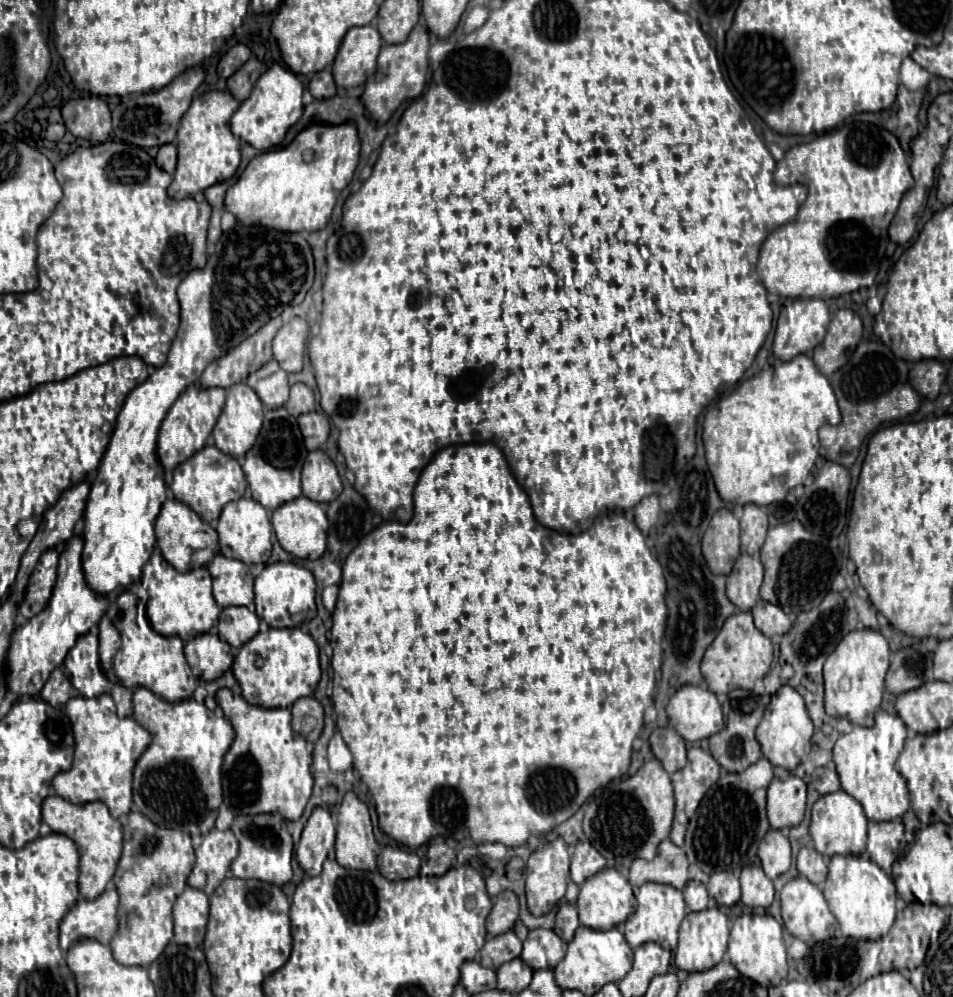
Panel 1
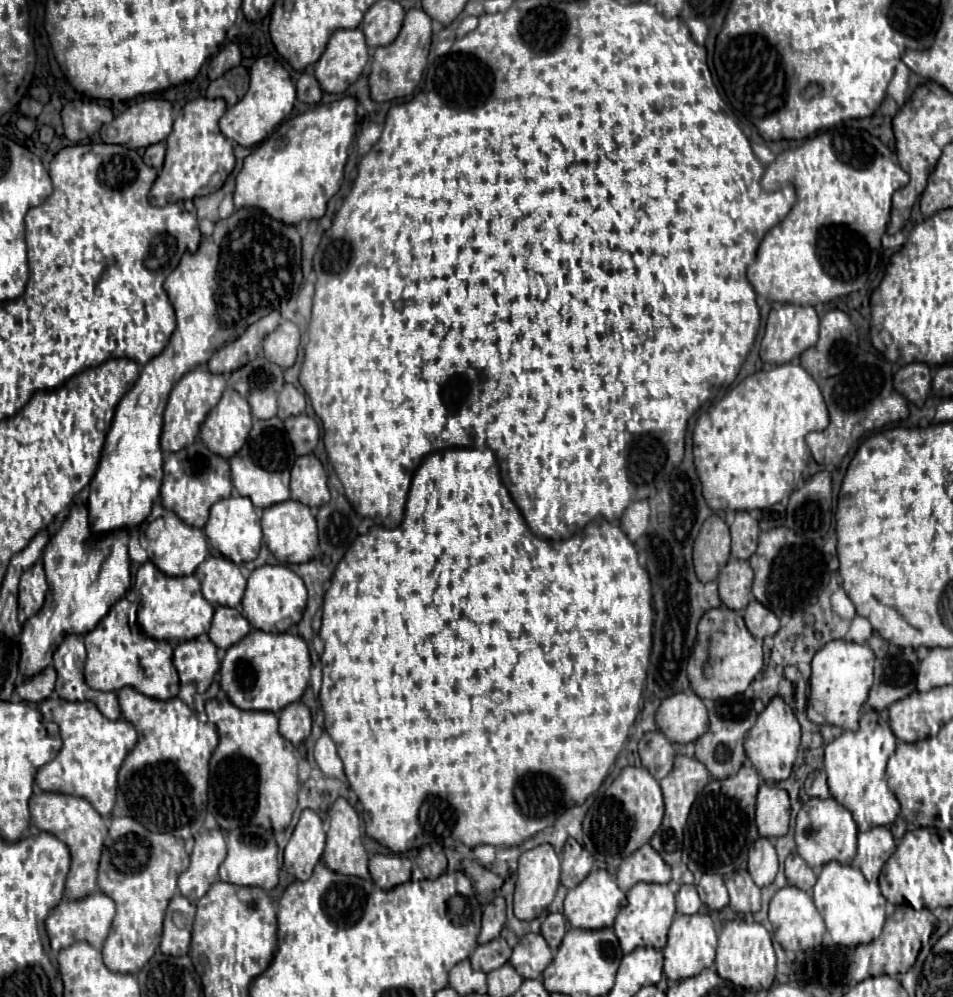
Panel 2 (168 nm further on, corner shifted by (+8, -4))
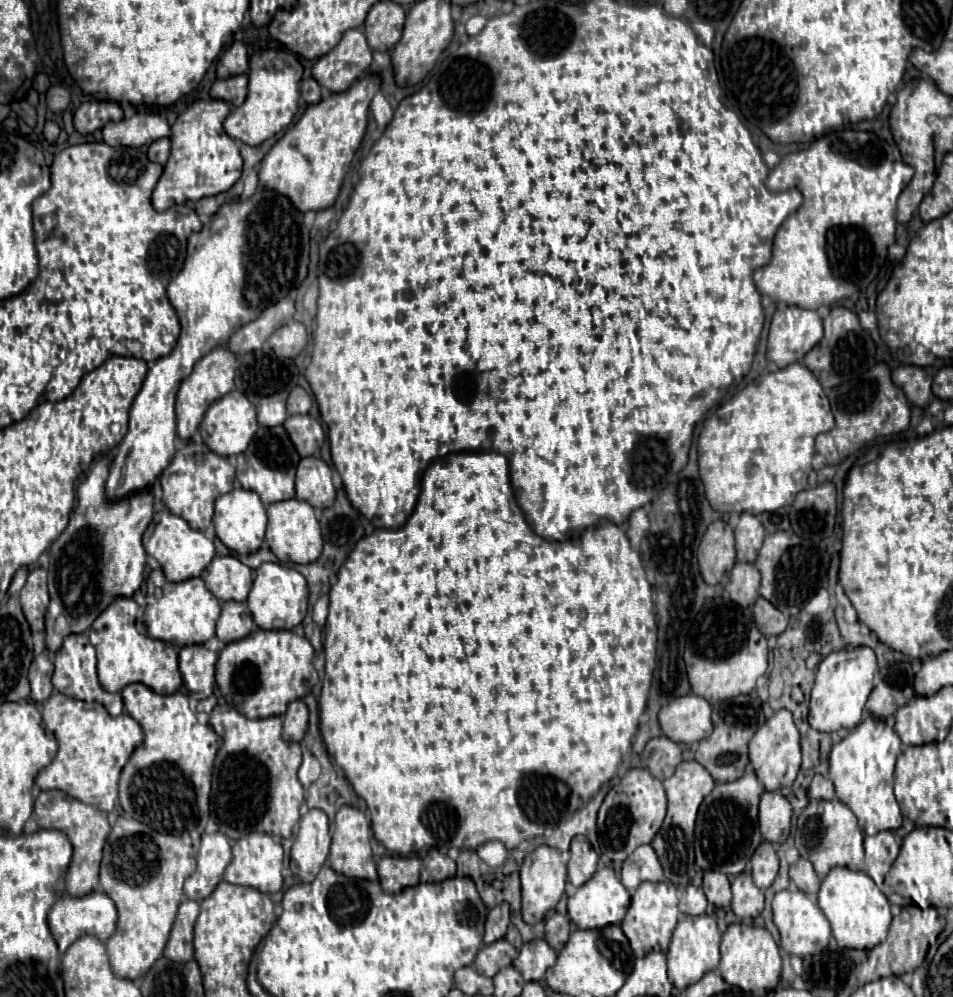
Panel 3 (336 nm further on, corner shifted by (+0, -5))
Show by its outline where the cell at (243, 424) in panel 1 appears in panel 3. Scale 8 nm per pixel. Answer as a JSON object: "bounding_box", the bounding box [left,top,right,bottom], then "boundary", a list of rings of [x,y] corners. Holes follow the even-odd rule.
{"bounding_box":[200,391,258,457],"boundary":[[[230,391],[228,395],[216,399],[208,411],[204,413],[204,419],[200,423],[200,435],[204,439],[204,443],[222,457],[230,457],[230,455],[240,455],[240,451],[248,449],[248,443],[252,439],[252,435],[258,429],[258,421],[256,421],[256,409],[254,405],[246,399],[244,393],[240,391]]]}

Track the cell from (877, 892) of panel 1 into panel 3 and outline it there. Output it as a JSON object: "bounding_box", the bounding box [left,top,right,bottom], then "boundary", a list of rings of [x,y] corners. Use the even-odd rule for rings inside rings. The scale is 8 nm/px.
{"bounding_box":[818,867,892,951],"boundary":[[[834,867],[822,881],[818,893],[818,907],[832,925],[832,936],[827,951],[842,949],[872,949],[888,935],[892,921],[890,903],[876,883],[862,871],[850,871],[848,867]]]}

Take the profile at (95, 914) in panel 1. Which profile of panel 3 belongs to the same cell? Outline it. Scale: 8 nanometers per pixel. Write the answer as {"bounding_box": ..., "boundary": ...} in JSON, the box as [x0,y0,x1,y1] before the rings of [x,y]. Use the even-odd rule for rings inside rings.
{"bounding_box":[48,891,118,953],"boundary":[[[92,891],[84,897],[70,897],[70,895],[62,895],[50,909],[48,913],[48,925],[50,925],[50,933],[54,935],[60,953],[64,953],[78,937],[82,935],[94,935],[98,937],[102,943],[106,943],[112,935],[112,931],[116,929],[116,919],[118,919],[118,911],[116,905],[112,903],[112,899],[108,899],[108,895],[104,895],[102,891]]]}

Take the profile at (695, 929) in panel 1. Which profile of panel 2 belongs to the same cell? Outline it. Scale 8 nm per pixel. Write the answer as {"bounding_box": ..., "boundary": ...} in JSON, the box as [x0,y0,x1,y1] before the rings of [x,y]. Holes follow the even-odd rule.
{"bounding_box":[664,914,718,980],"boundary":[[[678,914],[668,932],[668,944],[664,948],[664,972],[670,980],[682,980],[700,974],[700,970],[710,968],[716,956],[718,934],[714,922],[708,914]]]}

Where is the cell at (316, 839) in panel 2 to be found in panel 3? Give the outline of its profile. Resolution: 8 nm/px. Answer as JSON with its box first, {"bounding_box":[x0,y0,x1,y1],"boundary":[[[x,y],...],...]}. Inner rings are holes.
{"bounding_box":[290,809,330,883],"boundary":[[[308,809],[300,819],[300,829],[294,837],[290,861],[296,867],[296,877],[302,883],[312,883],[324,865],[330,851],[330,827],[322,809]]]}

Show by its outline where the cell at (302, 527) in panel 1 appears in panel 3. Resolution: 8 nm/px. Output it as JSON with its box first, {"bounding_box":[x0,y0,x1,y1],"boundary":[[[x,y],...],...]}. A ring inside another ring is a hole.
{"bounding_box":[266,499,322,563],"boundary":[[[288,499],[280,503],[272,503],[268,507],[268,529],[266,529],[266,543],[270,545],[270,551],[282,561],[282,563],[312,563],[322,553],[322,535],[320,525],[314,515],[314,507],[300,501],[300,499]]]}

